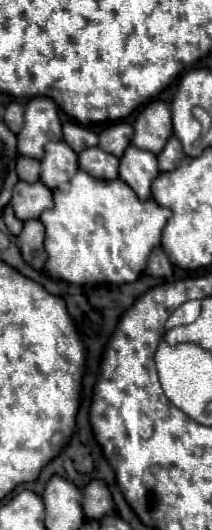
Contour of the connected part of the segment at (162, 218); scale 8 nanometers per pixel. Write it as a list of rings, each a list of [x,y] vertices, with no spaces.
[[[78,170],[78,174],[70,180],[68,190],[54,190],[54,210],[44,212],[40,222],[46,226],[46,252],[48,262],[44,270],[52,276],[58,276],[72,284],[126,284],[134,282],[140,272],[146,268],[150,252],[160,246],[162,230],[170,218],[170,210],[160,208],[154,200],[138,200],[134,190],[126,186],[122,180],[102,182]]]

